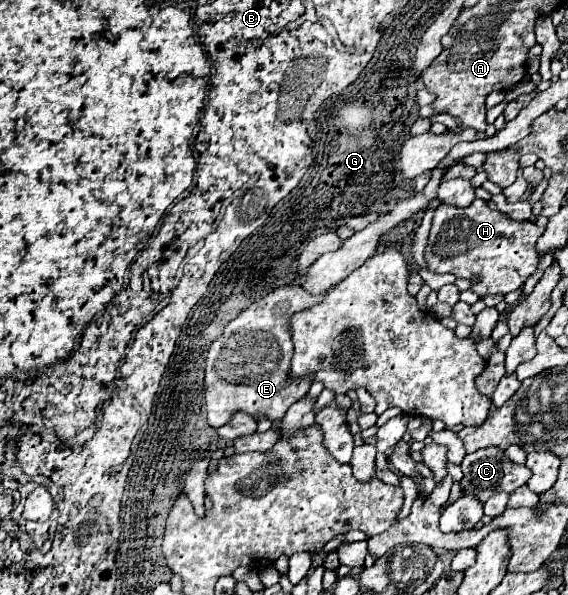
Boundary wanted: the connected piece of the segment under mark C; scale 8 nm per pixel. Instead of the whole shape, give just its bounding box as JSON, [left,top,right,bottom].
[461,447,531,503]

